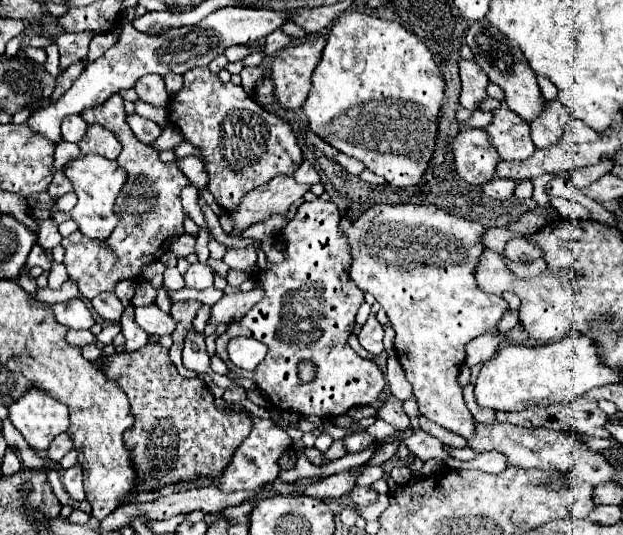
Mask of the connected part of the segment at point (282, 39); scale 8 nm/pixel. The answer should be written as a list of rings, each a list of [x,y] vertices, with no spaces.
[[[281,30],[274,31],[267,35],[265,48],[263,53],[265,56],[271,56],[276,54],[281,49],[284,49],[292,44],[292,36],[285,34]]]

